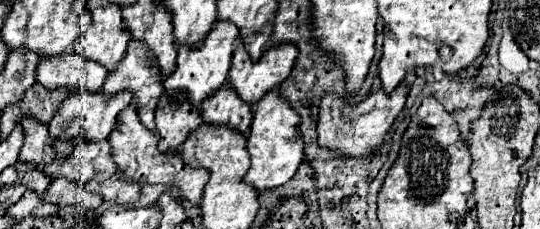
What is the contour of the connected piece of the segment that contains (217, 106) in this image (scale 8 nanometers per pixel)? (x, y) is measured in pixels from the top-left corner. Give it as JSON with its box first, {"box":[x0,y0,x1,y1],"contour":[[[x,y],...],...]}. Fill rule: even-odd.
{"box":[200,85,252,131],"contour":[[[222,85],[218,93],[206,99],[200,105],[200,113],[204,121],[212,125],[230,125],[238,127],[238,131],[248,131],[252,123],[252,105],[238,99],[238,93],[230,85]]]}

